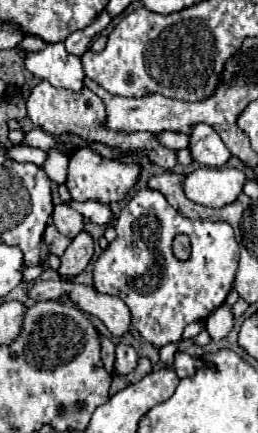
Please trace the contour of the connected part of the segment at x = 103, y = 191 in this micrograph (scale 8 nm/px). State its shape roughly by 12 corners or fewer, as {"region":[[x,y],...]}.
{"region":[[91,148],[69,160],[73,200],[123,200],[139,166],[105,160]]}

